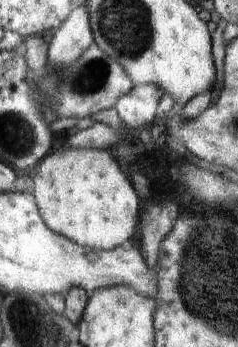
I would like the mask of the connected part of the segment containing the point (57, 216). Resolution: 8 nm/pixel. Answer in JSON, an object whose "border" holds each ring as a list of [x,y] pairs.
{"border":[[[62,146],[44,158],[35,169],[33,196],[52,232],[98,250],[122,246],[134,236],[140,202],[130,182],[120,172],[118,162],[106,150]]]}

